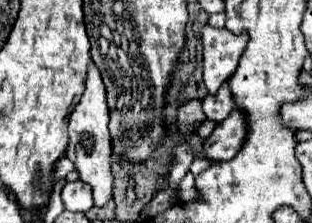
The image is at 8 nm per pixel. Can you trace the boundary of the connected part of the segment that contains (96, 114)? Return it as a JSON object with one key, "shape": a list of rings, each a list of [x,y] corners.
{"shape":[[[93,62],[87,64],[85,92],[69,116],[69,148],[67,158],[75,164],[79,180],[87,182],[93,188],[93,200],[97,206],[103,206],[111,198],[113,176],[111,176],[111,142],[109,142],[109,108],[105,100],[105,86],[101,74]]]}

